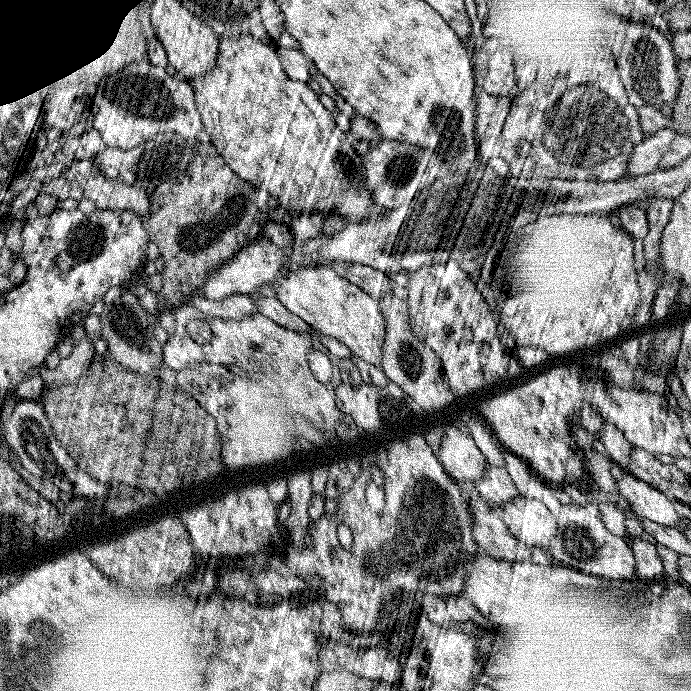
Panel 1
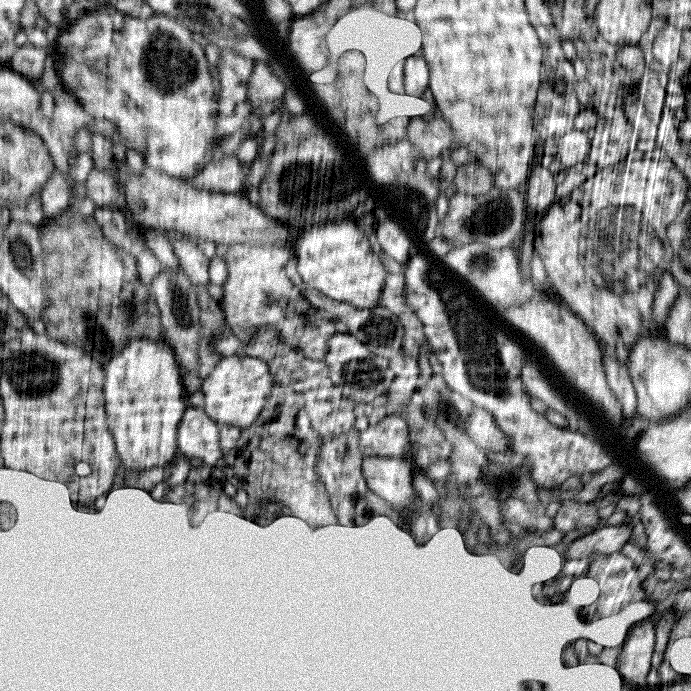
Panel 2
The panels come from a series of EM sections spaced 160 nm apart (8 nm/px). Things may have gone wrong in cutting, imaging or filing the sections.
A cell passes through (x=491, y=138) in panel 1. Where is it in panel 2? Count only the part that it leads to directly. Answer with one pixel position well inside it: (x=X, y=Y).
(x=541, y=193)

